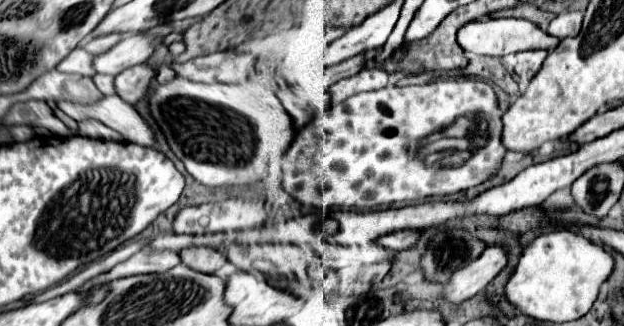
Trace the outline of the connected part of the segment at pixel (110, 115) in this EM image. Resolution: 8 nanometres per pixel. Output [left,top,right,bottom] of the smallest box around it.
[59,97,155,147]

